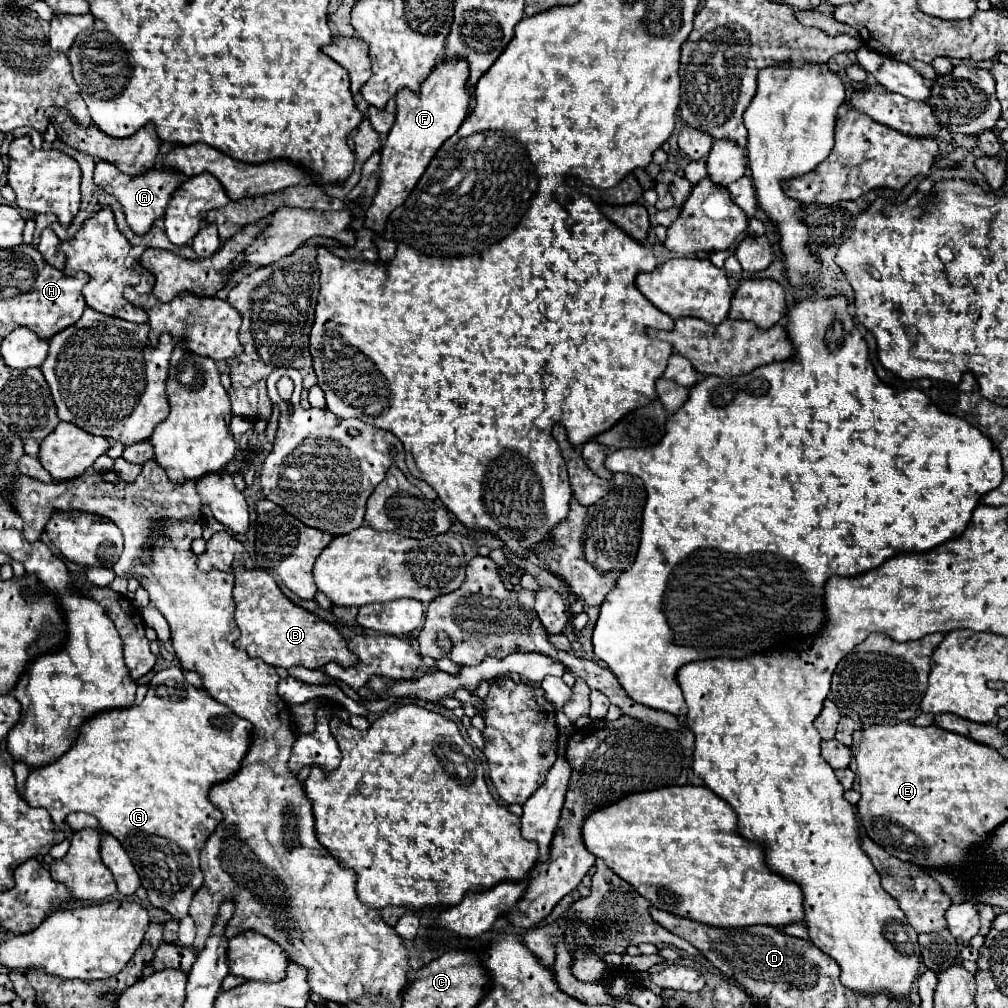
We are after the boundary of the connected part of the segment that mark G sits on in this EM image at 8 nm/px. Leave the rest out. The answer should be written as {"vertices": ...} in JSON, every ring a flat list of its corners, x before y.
{"vertices":[[169,667,165,671,159,671,151,685,149,685,149,691,147,691,147,697,143,699,141,705,133,705,129,709,113,709,113,711,103,711,95,717,91,717,89,721,83,723,81,727,81,733,75,741,75,745,69,749,69,753,65,753,63,757,59,757,59,761,47,765,47,767,41,767,41,769,31,769,29,777,27,777,27,783,25,783,25,793,23,793,23,799,31,805,31,807,43,807,51,813,53,821,59,825,65,821,65,817,69,813,75,813,75,811,83,811,83,813,89,813,89,815,95,815,101,823,101,827,111,833,113,837,117,837,121,841,121,845,125,847,127,855,131,857,137,873,139,873,139,879,141,879,141,885,147,889,147,899,153,907,157,909,163,909,167,911,173,919,183,919,187,917,187,909,189,909,189,903,191,899,195,897,197,889,203,885,203,873,199,869,199,853,205,845,205,841,209,839,209,835,213,833,213,829,223,821,223,815,221,811,209,801,209,791,211,787,215,787,217,783,223,783,227,779,231,779,235,775,235,771,241,769,241,761,243,757,247,755,247,749,251,745,251,737,253,737,253,725,247,723,247,719,241,719,239,715,235,715,227,705,215,701,207,691,203,689,195,689,193,685,189,685,185,681,185,673,179,669,179,667]]}

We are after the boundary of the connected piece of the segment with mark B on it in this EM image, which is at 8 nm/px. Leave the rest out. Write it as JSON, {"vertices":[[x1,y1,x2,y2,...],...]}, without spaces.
{"vertices":[[235,563,235,587,233,599,237,605,235,621,241,629,241,637,237,639,237,649,245,649,249,657,259,657,267,665,289,669,293,665,301,665,307,669,321,669,323,665,335,661,341,667,351,667,357,663,357,657,347,649,345,639,339,631,317,619,313,613,305,611,291,603,275,579,259,569,245,569,241,563]]}

